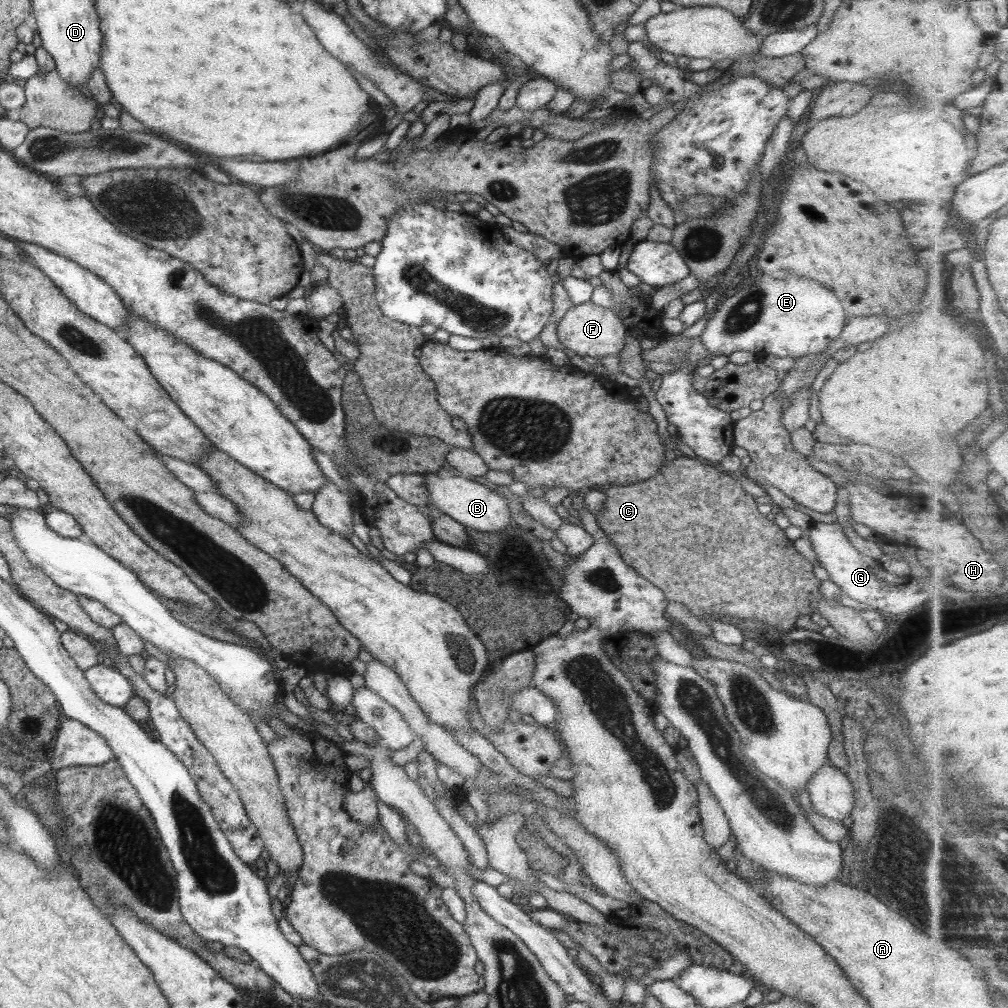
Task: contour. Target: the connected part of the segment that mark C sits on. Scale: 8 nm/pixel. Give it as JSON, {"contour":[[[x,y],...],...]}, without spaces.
{"contour":[[[670,457],[656,472],[655,476],[631,485],[611,486],[605,493],[604,506],[595,517],[599,528],[606,534],[605,538],[609,538],[609,542],[617,548],[623,562],[639,576],[653,583],[664,594],[667,602],[673,601],[677,604],[683,604],[697,618],[704,619],[707,615],[717,615],[729,621],[751,619],[752,621],[767,623],[784,633],[795,627],[795,619],[801,614],[813,614],[814,610],[810,608],[811,601],[823,599],[820,593],[821,581],[813,575],[812,564],[794,549],[793,542],[784,536],[782,528],[779,528],[773,521],[768,520],[765,515],[755,509],[754,498],[743,491],[740,483],[720,468],[701,464],[697,458]]]}

